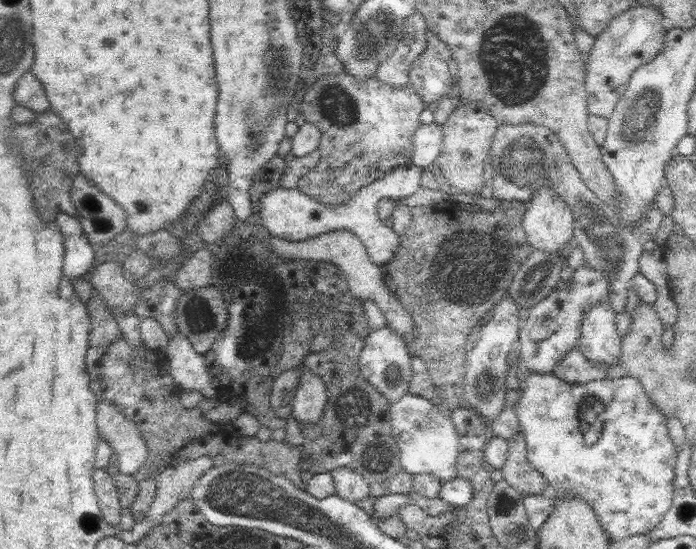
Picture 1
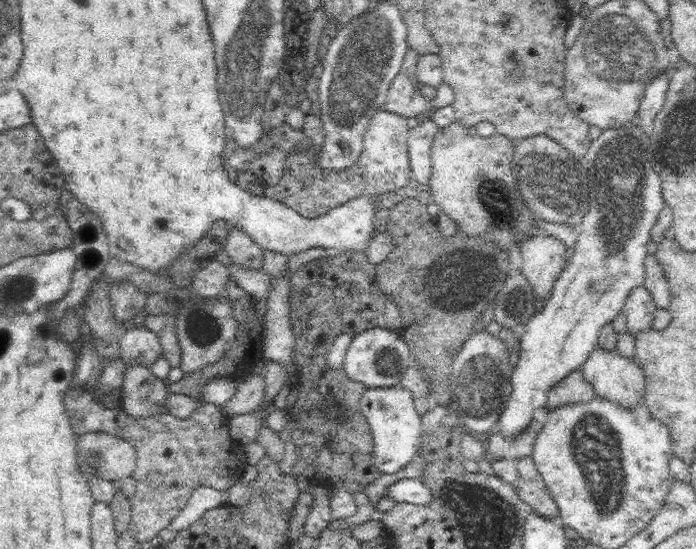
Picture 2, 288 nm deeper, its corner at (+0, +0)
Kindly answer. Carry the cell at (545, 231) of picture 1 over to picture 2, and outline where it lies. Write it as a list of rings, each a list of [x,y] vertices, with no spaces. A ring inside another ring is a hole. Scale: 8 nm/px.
[[[531,236],[521,244],[521,274],[533,286],[535,298],[549,298],[555,280],[567,264],[565,248],[561,242],[547,236]]]

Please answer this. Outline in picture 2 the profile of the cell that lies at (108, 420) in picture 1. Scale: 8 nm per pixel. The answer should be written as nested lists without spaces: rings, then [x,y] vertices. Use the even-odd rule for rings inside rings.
[[[87,432],[77,438],[77,466],[87,480],[99,476],[121,484],[137,468],[137,452],[117,434]]]

